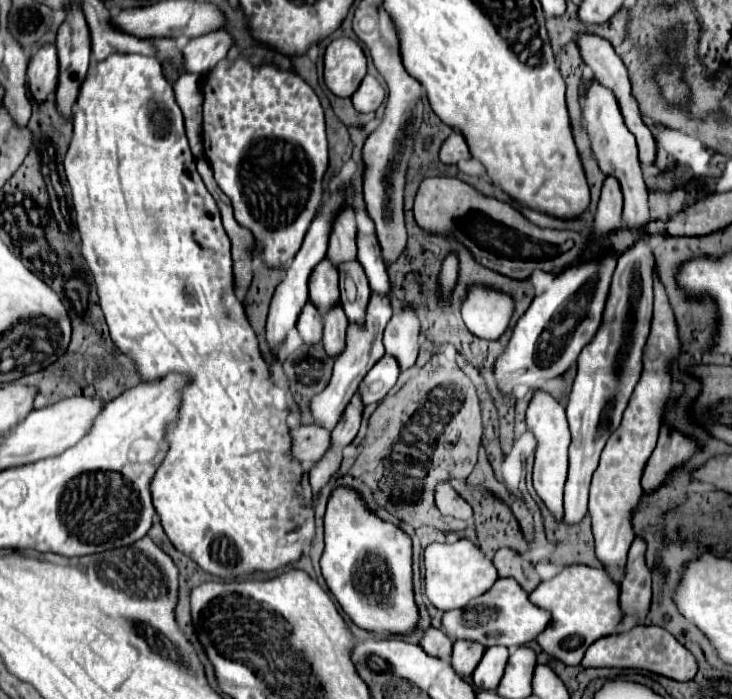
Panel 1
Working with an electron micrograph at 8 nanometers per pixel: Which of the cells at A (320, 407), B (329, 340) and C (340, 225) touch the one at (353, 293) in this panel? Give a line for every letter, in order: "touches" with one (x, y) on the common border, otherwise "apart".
A: touches (365, 315)
B: touches (345, 313)
C: touches (347, 263)

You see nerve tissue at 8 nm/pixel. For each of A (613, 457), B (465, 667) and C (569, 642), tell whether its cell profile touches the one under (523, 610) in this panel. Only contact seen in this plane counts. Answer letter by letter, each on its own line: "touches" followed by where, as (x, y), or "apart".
A: apart
B: touches (472, 641)
C: touches (541, 609)

